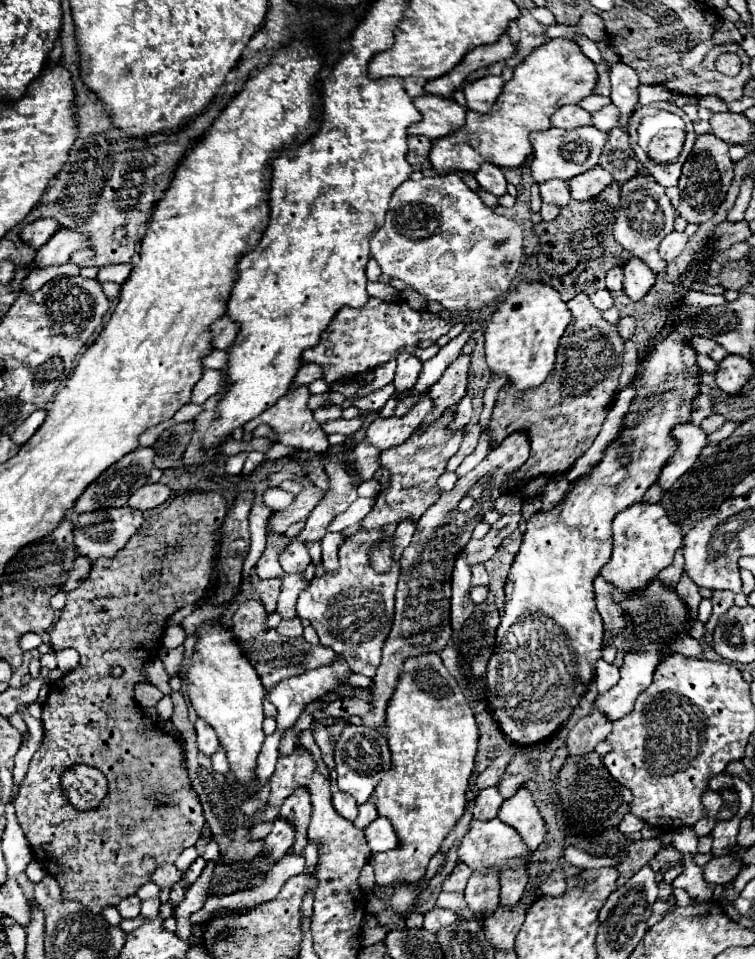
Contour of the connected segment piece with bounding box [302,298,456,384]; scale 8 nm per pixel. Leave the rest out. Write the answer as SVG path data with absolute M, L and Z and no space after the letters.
M370 298L362 308L342 308L322 332L318 346L302 352L302 362L320 364L324 368L324 382L332 384L336 380L354 378L362 372L374 370L400 348L416 346L420 340L436 342L440 336L448 334L454 324L456 320L444 320L430 314L428 310L412 310L404 300L384 302L378 298Z

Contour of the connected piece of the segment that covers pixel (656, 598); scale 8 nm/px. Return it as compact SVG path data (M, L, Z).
M654 580L650 586L648 586L648 592L644 592L644 596L624 596L622 600L622 606L628 610L632 622L634 622L634 628L638 634L634 634L634 640L630 640L630 644L634 644L634 652L626 654L624 658L624 664L620 668L620 680L616 686L612 686L608 692L600 694L596 698L596 710L600 714L604 714L610 722L614 720L620 720L624 718L626 714L632 712L634 708L634 700L638 698L640 692L644 692L650 682L652 682L652 676L654 676L654 670L656 666L660 664L660 660L664 656L668 656L670 648L668 648L668 642L674 638L676 632L682 632L682 634L688 634L688 608L686 604L678 598L676 592L668 590L666 586L662 586L660 580Z

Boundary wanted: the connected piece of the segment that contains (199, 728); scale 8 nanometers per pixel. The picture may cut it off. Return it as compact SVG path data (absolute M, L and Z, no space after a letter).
M196 718L194 726L196 726L196 732L198 732L198 748L200 748L200 752L204 752L206 756L212 756L220 746L220 740L218 740L216 732L202 718Z

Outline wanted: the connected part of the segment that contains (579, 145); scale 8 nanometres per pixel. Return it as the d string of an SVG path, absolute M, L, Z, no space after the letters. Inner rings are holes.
M578 126L572 130L548 128L544 132L532 132L532 136L528 136L528 140L534 148L534 158L530 162L530 168L532 168L532 176L536 182L550 180L550 178L572 180L574 176L578 176L598 164L598 158L608 140L608 134L596 130L594 126Z

